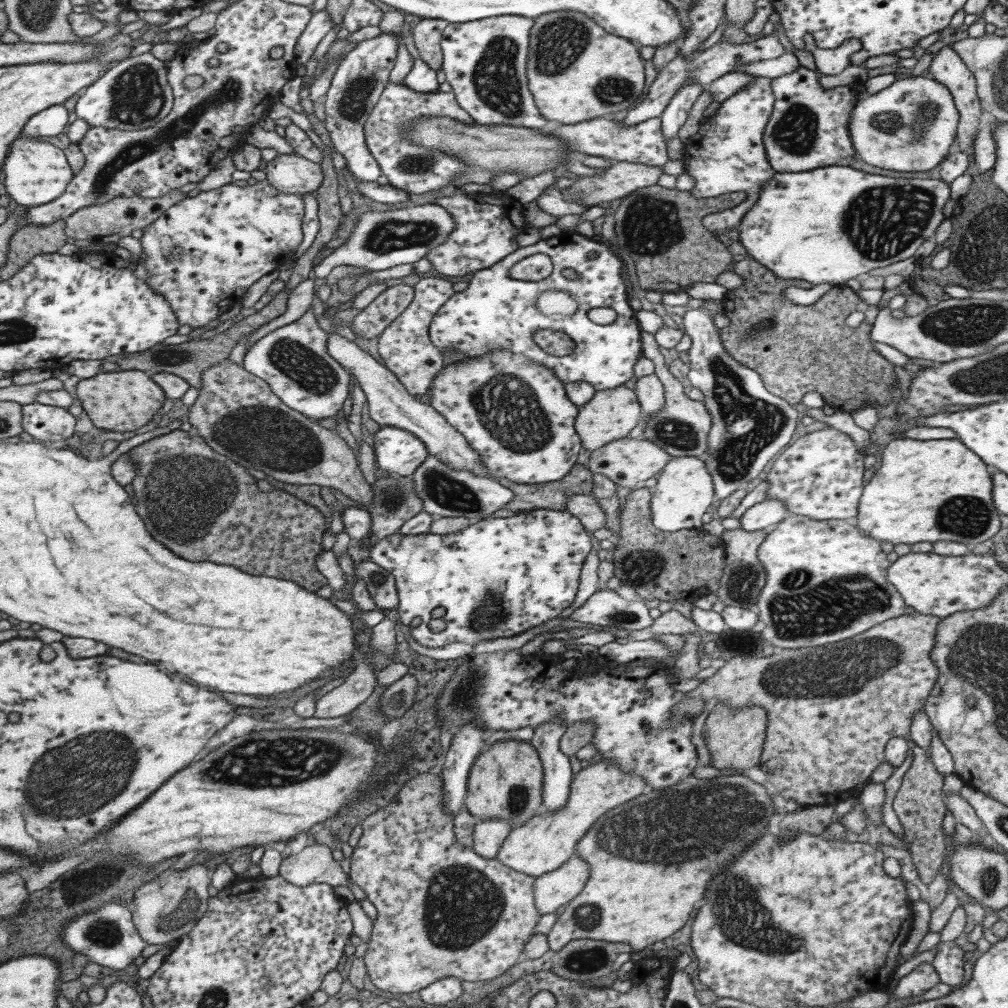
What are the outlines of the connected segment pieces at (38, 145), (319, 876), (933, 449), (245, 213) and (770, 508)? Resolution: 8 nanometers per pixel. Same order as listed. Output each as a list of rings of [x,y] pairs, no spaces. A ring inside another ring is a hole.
[[[20,134],[7,155],[3,174],[8,196],[18,205],[35,207],[58,199],[69,186],[73,169],[59,148],[41,142],[38,137]]]
[[[315,842],[303,849],[295,847],[290,855],[281,859],[278,875],[297,886],[325,883],[330,887],[348,888],[346,874],[331,857],[331,851],[326,845]]]
[[[893,439],[881,450],[879,468],[862,488],[857,514],[852,519],[866,536],[891,544],[934,543],[940,540],[964,545],[977,544],[999,532],[999,513],[992,501],[992,480],[987,466],[964,444],[955,439]]]
[[[265,180],[257,181],[253,186],[246,185],[244,188],[238,188],[230,183],[217,189],[200,192],[197,196],[193,196],[193,198],[186,197],[184,200],[167,208],[167,211],[163,212],[163,215],[159,215],[154,222],[151,222],[151,224],[142,230],[143,233],[140,237],[140,243],[142,252],[145,255],[145,262],[142,265],[145,267],[147,275],[147,278],[143,281],[153,292],[156,292],[164,298],[164,301],[172,308],[179,325],[189,326],[191,329],[204,327],[215,319],[215,317],[218,317],[220,313],[239,303],[247,288],[255,280],[259,280],[261,276],[269,274],[285,263],[295,261],[293,252],[301,242],[301,223],[303,216],[304,204],[301,196],[278,192],[277,189],[272,188]]]
[[[763,499],[745,510],[738,520],[744,531],[762,531],[768,524],[778,523],[788,514],[787,507],[779,499]]]

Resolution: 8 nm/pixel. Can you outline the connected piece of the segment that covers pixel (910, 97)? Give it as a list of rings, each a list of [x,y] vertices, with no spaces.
[[[906,75],[874,94],[863,94],[850,110],[848,133],[856,156],[865,164],[883,168],[883,172],[931,172],[952,151],[958,112],[945,86],[928,77]]]

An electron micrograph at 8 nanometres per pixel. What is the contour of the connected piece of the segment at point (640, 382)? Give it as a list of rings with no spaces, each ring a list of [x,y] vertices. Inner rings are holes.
[[[651,375],[637,377],[635,390],[637,402],[641,407],[638,423],[628,432],[627,437],[639,440],[642,438],[642,430],[647,418],[659,412],[664,405],[664,390],[661,381]]]

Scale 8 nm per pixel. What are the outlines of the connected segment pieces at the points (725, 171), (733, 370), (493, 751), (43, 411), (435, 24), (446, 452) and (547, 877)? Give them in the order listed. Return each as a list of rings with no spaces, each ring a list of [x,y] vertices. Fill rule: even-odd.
[[[754,76],[754,80],[740,88],[735,94],[728,96],[719,104],[714,116],[701,122],[695,134],[697,144],[684,142],[682,153],[683,170],[693,178],[693,188],[689,192],[695,198],[713,198],[727,192],[745,192],[747,198],[723,212],[715,212],[713,216],[702,219],[703,227],[711,234],[733,229],[737,231],[739,221],[747,210],[755,205],[759,197],[759,189],[773,176],[775,172],[767,160],[762,143],[764,126],[773,110],[773,93],[770,80],[766,77]]]
[[[706,300],[695,309],[685,311],[681,319],[683,334],[691,339],[691,345],[686,350],[690,368],[686,376],[691,386],[702,392],[702,403],[711,417],[703,464],[712,478],[714,496],[721,500],[732,490],[743,489],[761,472],[767,462],[791,440],[800,418],[792,405],[765,390],[754,370],[739,364],[726,352],[718,329],[711,321],[713,314],[719,312],[719,301]]]
[[[497,741],[479,754],[469,770],[464,798],[465,809],[478,820],[500,818],[512,828],[525,824],[541,810],[543,767],[536,750],[528,742]]]
[[[33,401],[24,406],[25,431],[35,441],[57,441],[73,434],[75,418],[57,406],[45,406]]]
[[[421,19],[411,30],[413,46],[417,49],[418,58],[426,62],[434,71],[442,68],[440,40],[447,21],[439,19]]]
[[[334,333],[327,335],[326,349],[331,358],[334,358],[358,382],[358,392],[366,398],[368,415],[371,420],[383,427],[403,429],[415,435],[425,446],[430,456],[453,470],[468,470],[477,476],[489,476],[483,466],[479,464],[479,457],[473,452],[467,441],[425,401],[413,399],[395,375],[387,367],[377,363],[373,357],[359,349],[353,341]]]
[[[577,854],[571,855],[559,868],[534,879],[533,898],[540,916],[566,905],[579,894],[589,876],[588,864]]]

